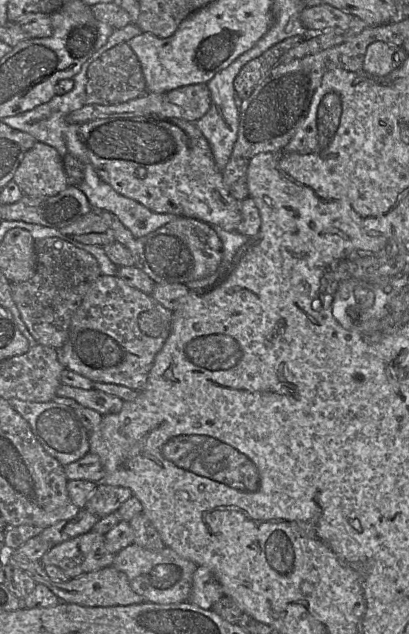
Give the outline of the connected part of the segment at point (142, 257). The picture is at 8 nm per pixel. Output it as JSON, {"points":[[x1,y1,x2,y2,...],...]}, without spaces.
{"points":[[100,211,100,216,113,230,116,241,130,250,134,266,156,284,186,284,203,279,215,273,222,262,223,244,219,236,210,225,197,219,177,217,143,237,135,237,115,214]]}

